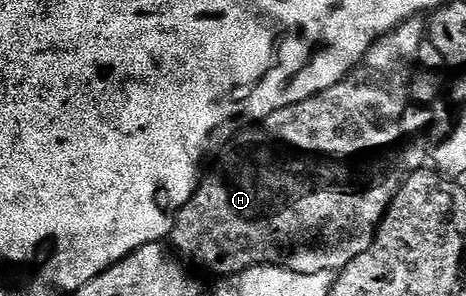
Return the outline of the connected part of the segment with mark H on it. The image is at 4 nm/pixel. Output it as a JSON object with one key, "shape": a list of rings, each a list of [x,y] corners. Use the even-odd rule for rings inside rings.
{"shape":[[[425,18],[405,19],[396,29],[392,29],[386,35],[381,35],[370,46],[365,57],[341,81],[332,85],[332,89],[324,89],[324,93],[316,93],[296,105],[288,105],[263,119],[253,129],[247,130],[245,132],[246,140],[243,143],[235,142],[233,144],[234,151],[227,150],[217,156],[219,159],[218,164],[214,167],[214,172],[211,175],[209,172],[199,182],[194,196],[174,216],[174,227],[169,234],[169,238],[174,239],[173,250],[187,260],[195,259],[196,262],[203,263],[212,274],[218,275],[217,277],[240,274],[249,267],[263,265],[283,267],[292,273],[304,273],[305,275],[308,273],[337,273],[343,267],[348,266],[353,259],[360,257],[360,253],[364,253],[364,249],[368,249],[372,245],[374,232],[382,223],[382,218],[385,217],[386,210],[389,209],[390,202],[394,199],[394,194],[398,192],[400,186],[400,174],[398,175],[400,163],[396,158],[394,142],[397,139],[399,142],[403,138],[402,118],[412,99],[411,80],[416,74],[417,53],[420,51],[421,43],[427,39],[428,23]]]}

